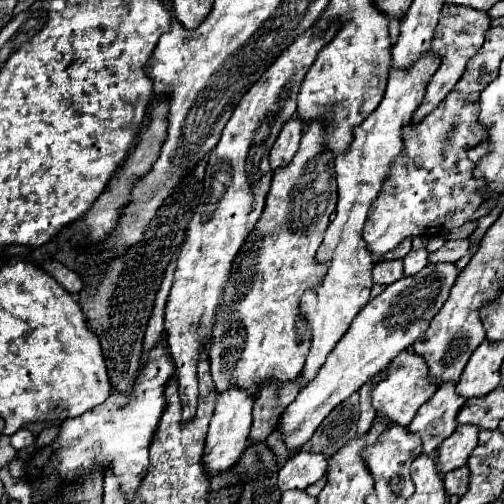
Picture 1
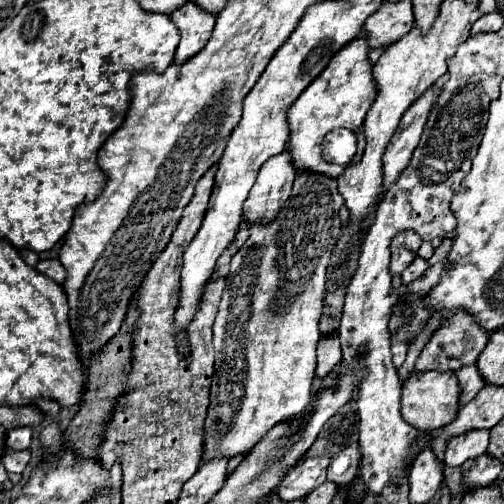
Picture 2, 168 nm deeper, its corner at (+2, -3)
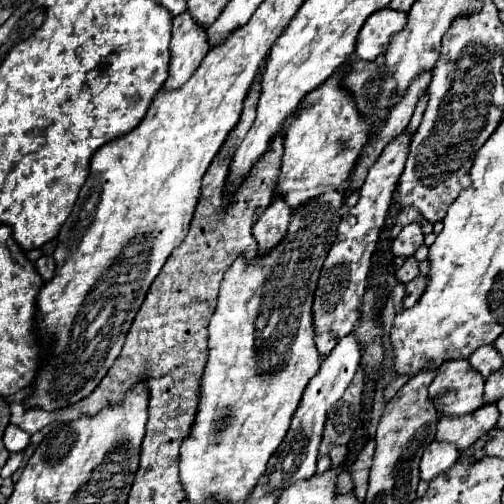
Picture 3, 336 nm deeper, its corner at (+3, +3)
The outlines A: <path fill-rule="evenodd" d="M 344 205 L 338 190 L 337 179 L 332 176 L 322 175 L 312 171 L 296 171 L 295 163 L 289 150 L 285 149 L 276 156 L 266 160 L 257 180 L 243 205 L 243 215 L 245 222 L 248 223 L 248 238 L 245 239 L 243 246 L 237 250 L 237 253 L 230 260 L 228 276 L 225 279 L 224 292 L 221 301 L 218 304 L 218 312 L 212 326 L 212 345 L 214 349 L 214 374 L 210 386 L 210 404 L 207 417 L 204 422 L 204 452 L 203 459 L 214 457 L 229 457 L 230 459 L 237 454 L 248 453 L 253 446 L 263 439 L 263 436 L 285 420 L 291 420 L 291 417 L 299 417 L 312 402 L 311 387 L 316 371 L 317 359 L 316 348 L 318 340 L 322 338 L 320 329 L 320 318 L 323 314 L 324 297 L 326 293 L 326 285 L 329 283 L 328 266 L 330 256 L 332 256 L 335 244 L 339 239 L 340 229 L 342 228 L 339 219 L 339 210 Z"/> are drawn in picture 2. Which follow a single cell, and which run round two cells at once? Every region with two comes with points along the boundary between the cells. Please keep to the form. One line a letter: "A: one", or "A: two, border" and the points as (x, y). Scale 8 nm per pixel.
A: two, border (296, 171), (290, 194), (279, 208), (277, 214), (268, 221), (247, 222)

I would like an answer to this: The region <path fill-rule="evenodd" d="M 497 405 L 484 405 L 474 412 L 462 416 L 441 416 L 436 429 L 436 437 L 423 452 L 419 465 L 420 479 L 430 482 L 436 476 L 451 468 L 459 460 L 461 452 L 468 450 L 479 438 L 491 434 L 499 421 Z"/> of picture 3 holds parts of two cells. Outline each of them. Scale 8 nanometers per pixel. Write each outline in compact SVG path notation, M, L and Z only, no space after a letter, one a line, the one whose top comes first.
M484 405L462 416L441 416L436 429L436 441L452 443L460 451L468 450L479 438L491 434L499 421L497 405Z
M435 439L423 452L419 465L420 479L429 483L456 464L460 456L461 451L457 446L438 442Z

